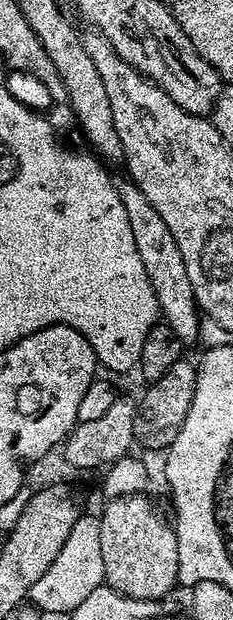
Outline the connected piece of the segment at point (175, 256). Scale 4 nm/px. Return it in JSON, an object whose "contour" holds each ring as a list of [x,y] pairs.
{"contour":[[[128,177],[120,178],[115,182],[115,187],[120,194],[120,201],[124,204],[124,211],[128,216],[128,225],[131,226],[133,238],[135,238],[136,251],[143,262],[144,271],[148,281],[152,284],[152,291],[156,294],[159,314],[163,322],[169,325],[177,339],[184,345],[190,345],[199,340],[201,334],[201,316],[198,304],[194,299],[192,283],[188,278],[188,271],[184,266],[184,259],[172,233],[168,233],[168,227],[161,220],[160,213],[153,208],[144,191],[135,185]]]}

